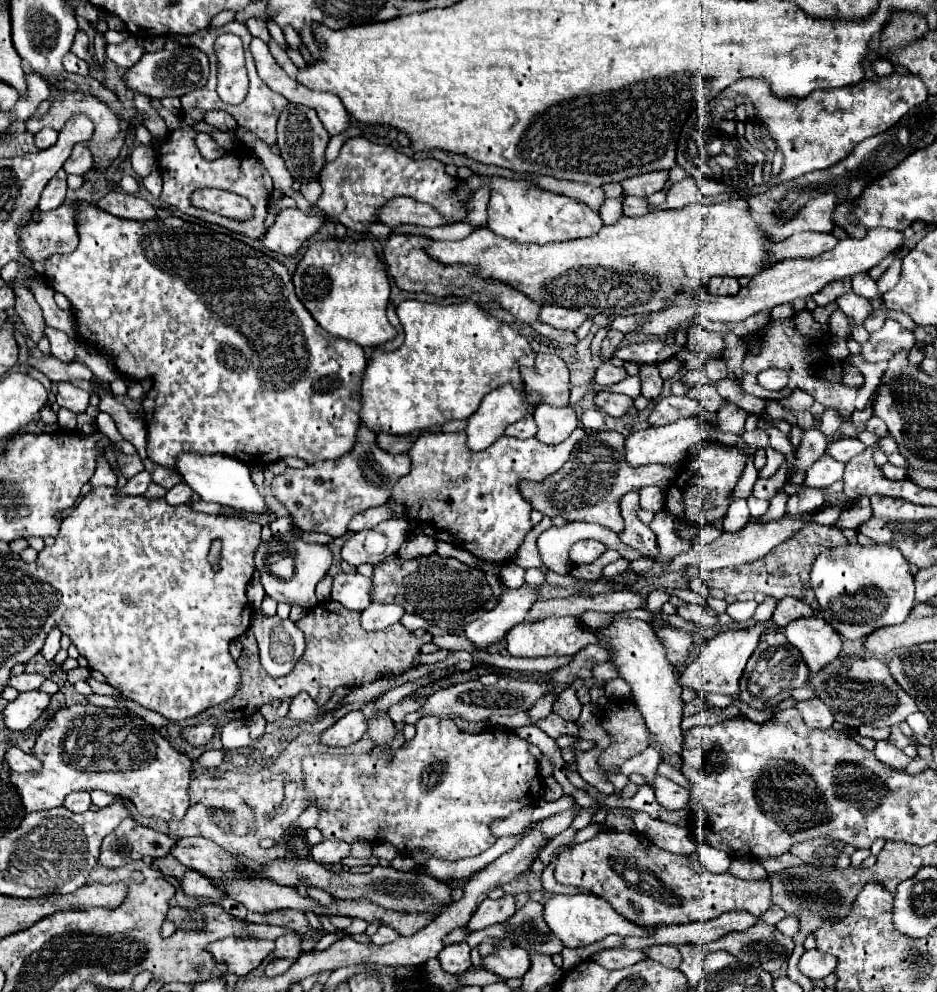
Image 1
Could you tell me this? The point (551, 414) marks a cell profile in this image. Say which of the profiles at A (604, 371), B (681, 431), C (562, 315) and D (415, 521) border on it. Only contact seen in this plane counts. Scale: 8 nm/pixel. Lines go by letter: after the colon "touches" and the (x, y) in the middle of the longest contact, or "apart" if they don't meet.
A: apart
B: apart
C: apart
D: touches (556, 443)

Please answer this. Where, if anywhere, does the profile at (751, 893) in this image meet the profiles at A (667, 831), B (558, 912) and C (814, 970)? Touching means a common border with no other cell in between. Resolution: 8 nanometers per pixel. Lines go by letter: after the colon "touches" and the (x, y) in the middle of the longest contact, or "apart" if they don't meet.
A: touches (661, 847)
B: touches (617, 911)
C: apart

